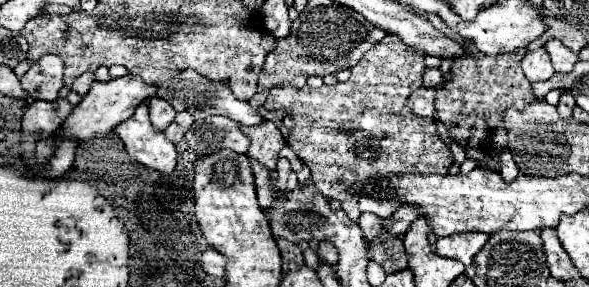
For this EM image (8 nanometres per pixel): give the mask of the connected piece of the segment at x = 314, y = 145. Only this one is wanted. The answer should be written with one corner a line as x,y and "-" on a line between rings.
387,34
379,44
375,44
375,46
357,62
357,66
351,68
351,78
349,78
347,82
341,82
341,84
335,84
335,86
323,86
323,88
319,88
319,90
309,88
309,86
305,86
305,88
277,86
277,88
271,88
271,90
269,90
269,96
267,96
265,104
263,104
263,108
281,108
281,110
285,110
287,116
293,120
293,128
289,130
287,144
289,144
289,148
291,148
299,158
303,158
303,162
309,166
311,176
313,176
313,184
315,184
325,196
335,198
335,200
339,200
339,202
357,200
361,194
373,192
373,186
377,186
381,180
385,180
385,176
391,176
391,174
397,174
397,176
399,176
399,174
433,174
433,172
435,172
435,174
447,174
449,166
453,164
449,148
447,148
447,146
441,142
441,138
439,138
439,130
437,130
435,120
433,120
433,118
417,116
417,114
413,114
413,112
405,106
409,94
421,88
425,70
427,70
427,66
425,66
425,54
423,54
423,52
417,52
417,50
409,48
409,46
405,46
397,36

